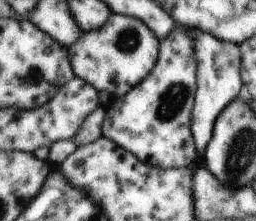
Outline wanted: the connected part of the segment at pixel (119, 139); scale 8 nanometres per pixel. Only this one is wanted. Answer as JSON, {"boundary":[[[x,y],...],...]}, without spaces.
{"boundary":[[[178,24],[173,33],[160,41],[160,56],[149,77],[124,97],[113,99],[105,106],[102,136],[160,169],[196,166],[191,117],[198,63],[194,59],[194,43],[190,45],[192,39],[188,39],[188,29],[188,25]]]}

